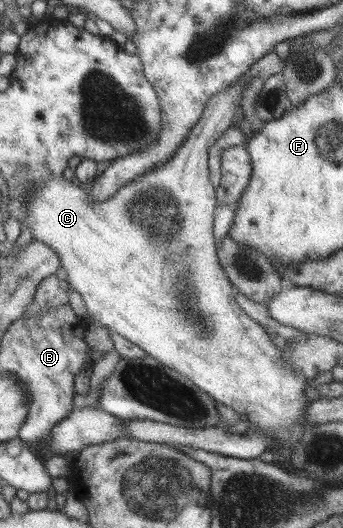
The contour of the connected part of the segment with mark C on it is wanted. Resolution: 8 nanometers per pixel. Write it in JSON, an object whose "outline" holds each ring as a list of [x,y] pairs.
{"outline":[[[238,78],[232,85],[228,85],[226,89],[220,90],[216,95],[212,95],[212,99],[206,101],[204,111],[200,115],[200,119],[194,122],[188,137],[182,142],[178,151],[164,164],[148,172],[144,176],[132,179],[132,181],[120,186],[114,195],[108,199],[93,201],[87,193],[79,186],[77,182],[71,180],[68,182],[61,176],[58,179],[51,177],[45,179],[37,185],[33,185],[27,191],[27,199],[24,201],[26,207],[26,225],[32,232],[36,241],[44,243],[51,250],[55,251],[60,265],[66,272],[66,280],[70,282],[71,288],[80,294],[85,303],[87,315],[92,317],[96,322],[101,323],[105,328],[111,329],[114,333],[118,333],[126,338],[130,343],[137,345],[148,356],[158,360],[162,365],[171,367],[174,371],[185,375],[192,383],[195,383],[202,391],[205,391],[218,403],[230,407],[232,411],[236,411],[238,415],[244,415],[246,422],[251,426],[253,431],[273,431],[274,443],[282,443],[282,445],[296,445],[297,441],[303,435],[301,417],[303,417],[304,408],[307,406],[304,389],[307,387],[307,379],[295,370],[284,358],[282,351],[272,343],[270,336],[261,325],[258,325],[252,318],[246,315],[235,302],[234,294],[236,288],[229,282],[225,272],[220,267],[216,245],[213,238],[213,214],[216,206],[215,189],[208,180],[208,170],[206,167],[206,155],[208,149],[215,141],[230,127],[230,123],[234,121],[234,114],[238,108],[238,100],[241,100],[242,91],[246,90],[247,83]]]}

